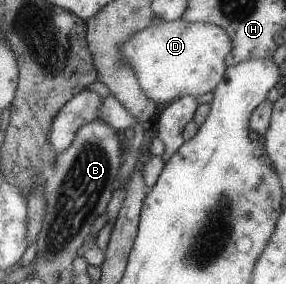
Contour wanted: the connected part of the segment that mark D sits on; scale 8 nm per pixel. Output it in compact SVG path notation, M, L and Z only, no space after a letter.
M182 19L160 21L137 31L121 48L139 78L147 97L162 109L182 97L212 92L225 78L226 60L233 52L234 40L225 28L210 23L191 23Z

